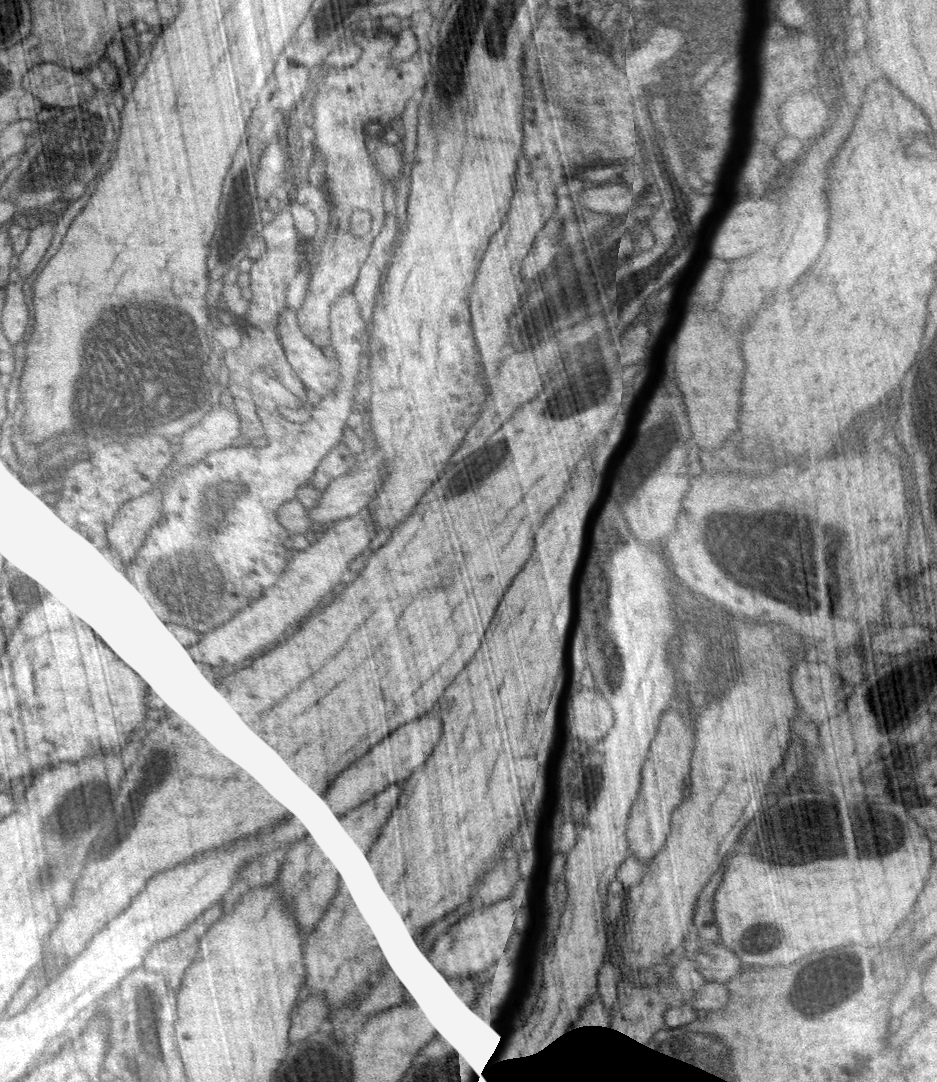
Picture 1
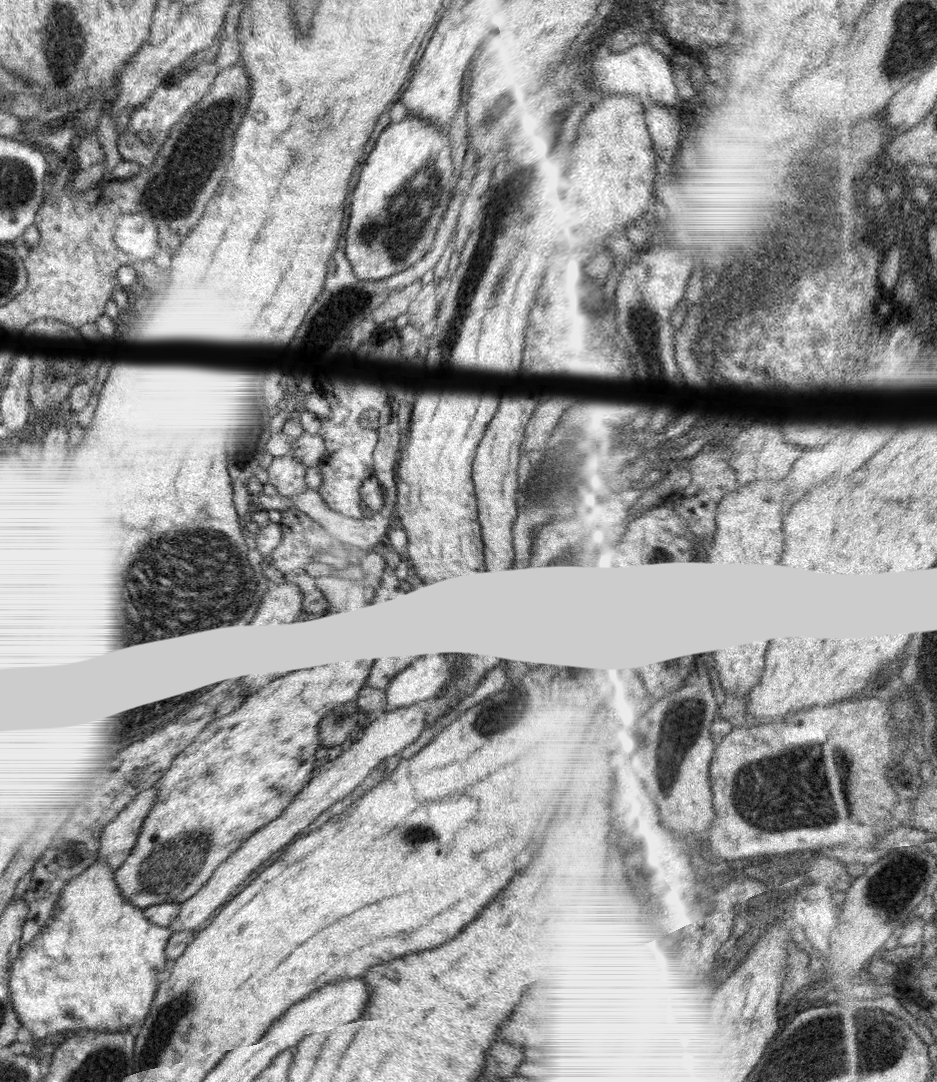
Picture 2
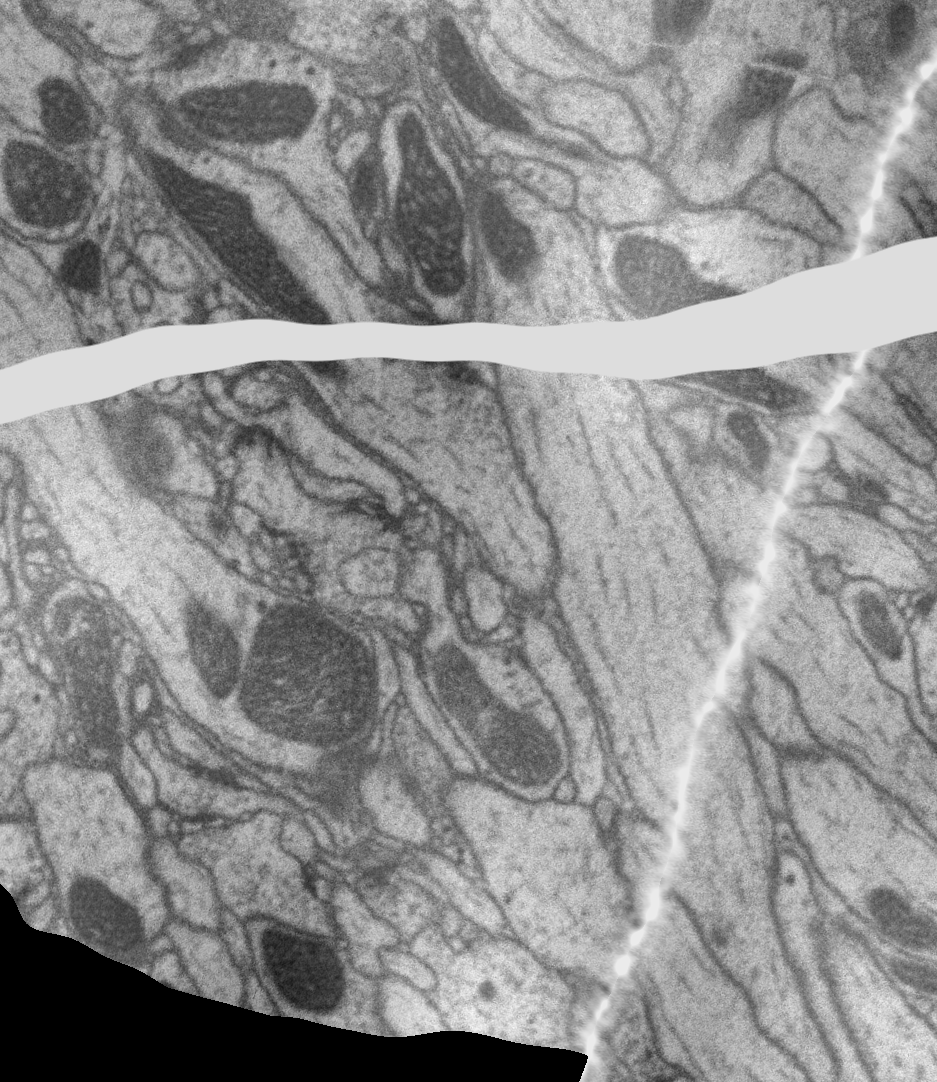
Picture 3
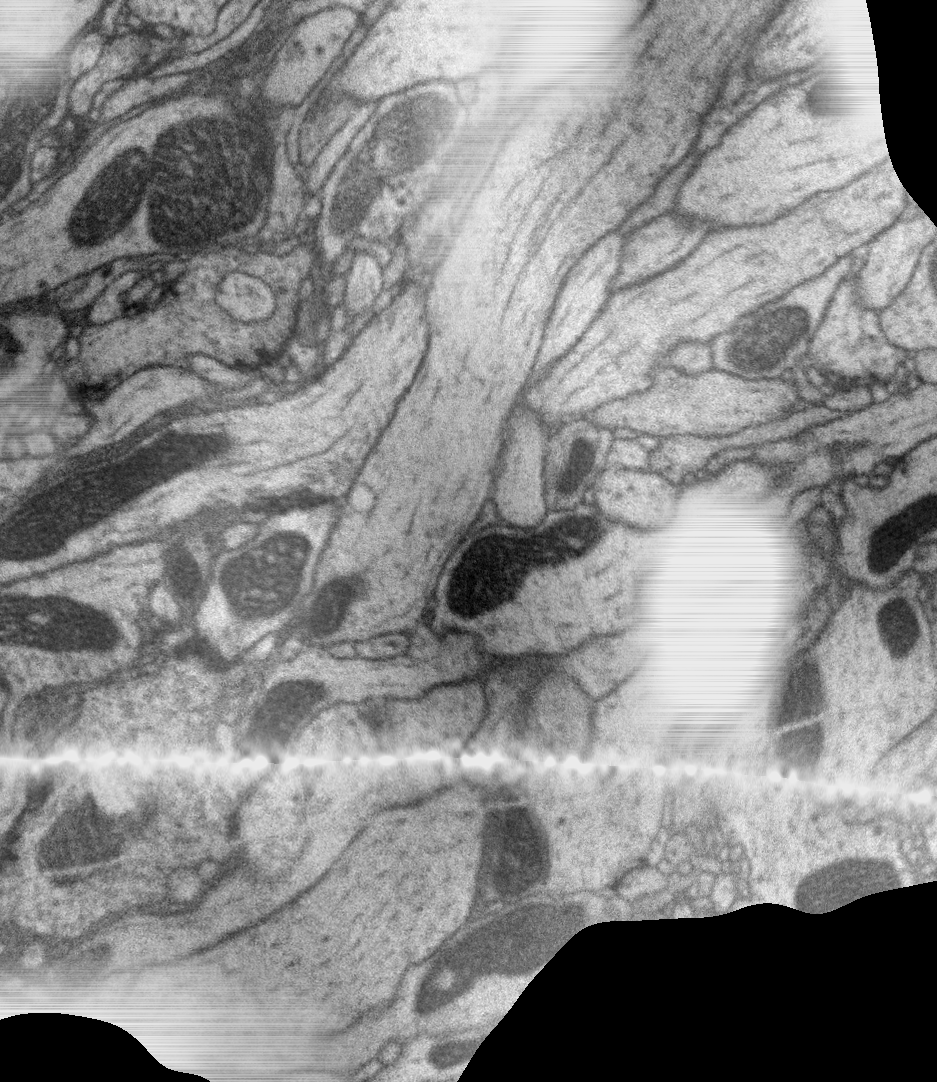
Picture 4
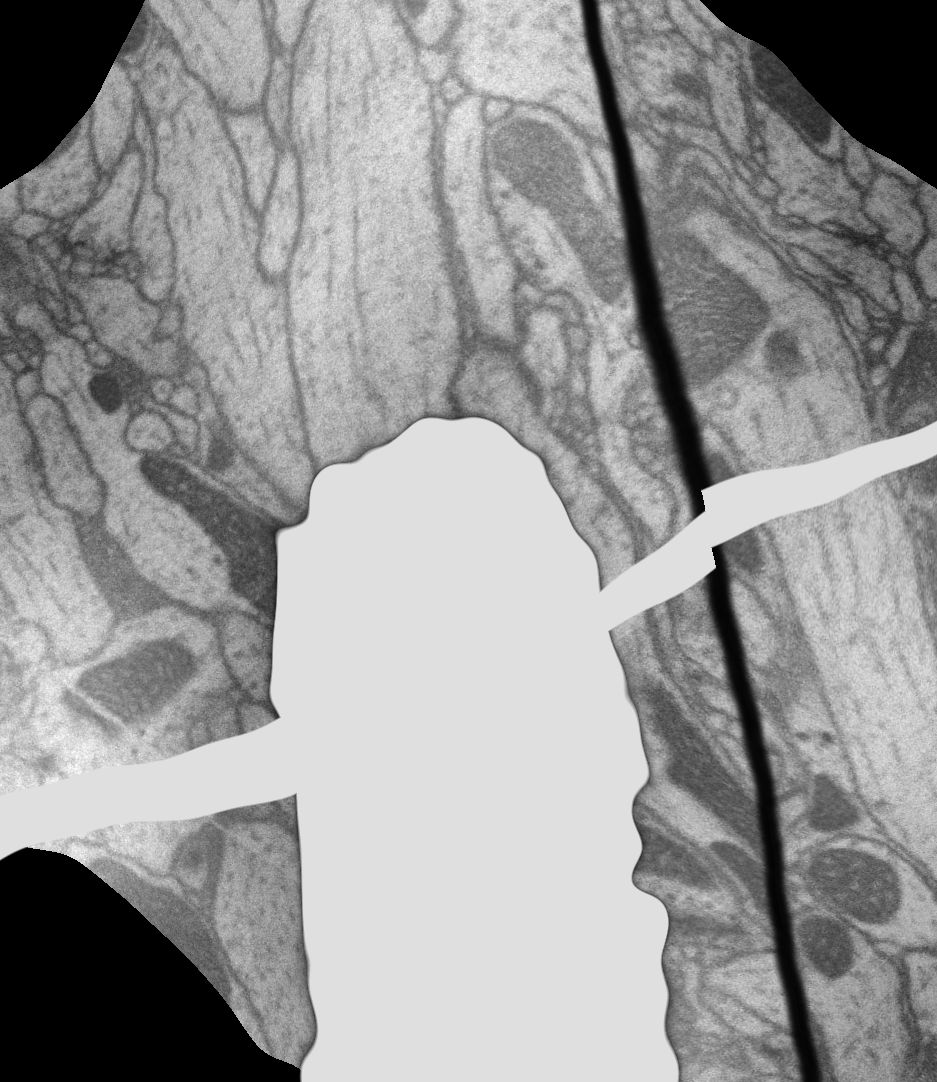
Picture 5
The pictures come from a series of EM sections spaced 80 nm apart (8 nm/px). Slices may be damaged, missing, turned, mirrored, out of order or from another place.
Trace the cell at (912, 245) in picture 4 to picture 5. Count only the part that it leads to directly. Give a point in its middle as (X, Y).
(115, 105)

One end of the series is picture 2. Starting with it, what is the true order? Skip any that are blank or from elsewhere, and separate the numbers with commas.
2, 1, 5, 3, 4

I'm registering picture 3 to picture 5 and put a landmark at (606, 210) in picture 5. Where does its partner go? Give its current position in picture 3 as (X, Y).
(463, 731)

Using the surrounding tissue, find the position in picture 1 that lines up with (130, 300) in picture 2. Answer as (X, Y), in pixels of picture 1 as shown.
(133, 36)

